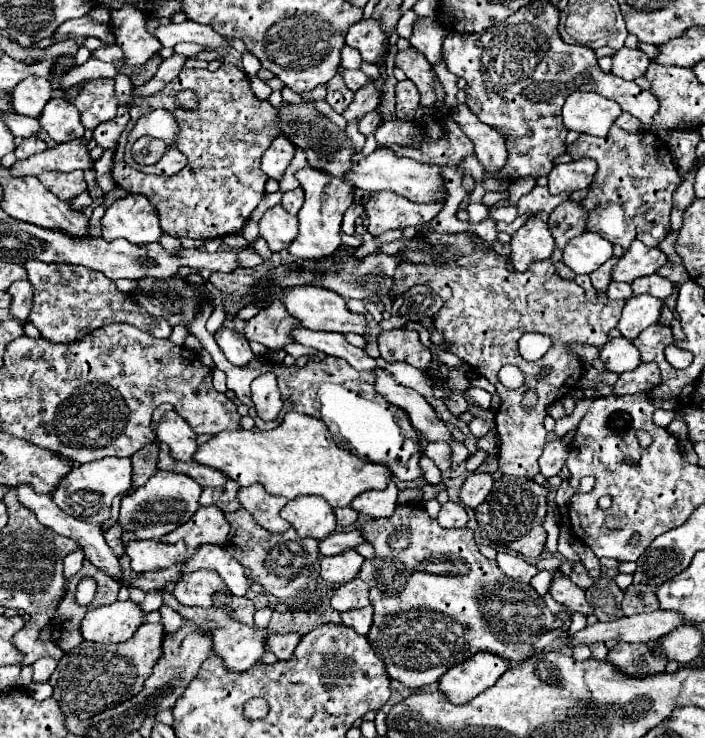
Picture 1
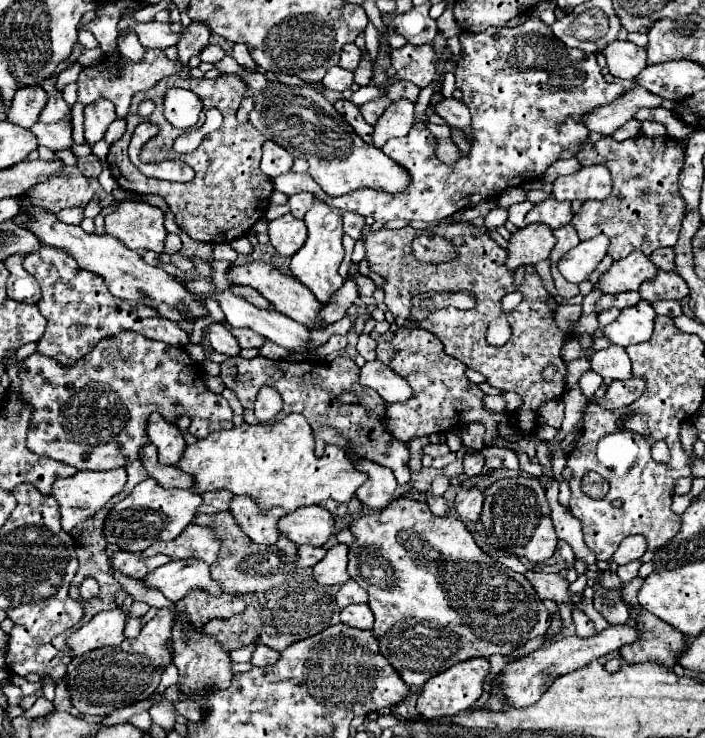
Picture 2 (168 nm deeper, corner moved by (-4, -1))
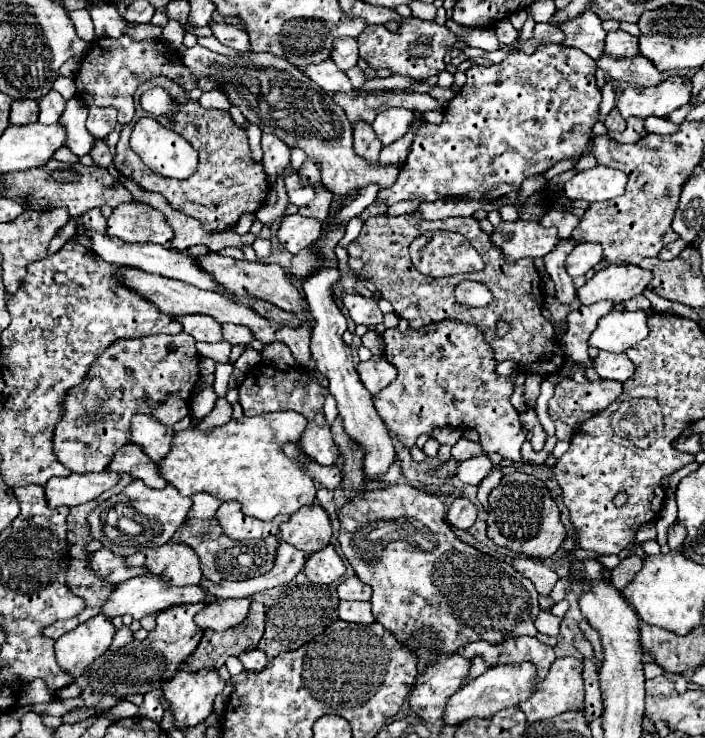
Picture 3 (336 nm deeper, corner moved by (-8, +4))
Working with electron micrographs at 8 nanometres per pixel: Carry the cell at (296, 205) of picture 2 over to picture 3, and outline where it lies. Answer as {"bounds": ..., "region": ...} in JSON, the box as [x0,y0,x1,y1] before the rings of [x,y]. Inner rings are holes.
{"bounds":[298,186,334,222],"region":[[[316,186],[316,196],[314,196],[314,200],[312,200],[310,204],[302,206],[298,214],[316,218],[316,220],[320,220],[320,222],[326,222],[332,200],[334,200],[334,194],[332,194],[330,190],[326,190],[324,186]]]}

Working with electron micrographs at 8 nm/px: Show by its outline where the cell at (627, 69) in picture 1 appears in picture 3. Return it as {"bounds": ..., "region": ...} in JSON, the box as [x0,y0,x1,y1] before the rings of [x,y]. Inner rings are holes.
{"bounds":[604,30,638,58],"region":[[[616,30],[616,32],[608,32],[606,34],[606,40],[604,40],[604,52],[606,54],[612,54],[612,56],[626,56],[626,58],[632,58],[638,54],[638,38],[622,32],[622,30]]]}

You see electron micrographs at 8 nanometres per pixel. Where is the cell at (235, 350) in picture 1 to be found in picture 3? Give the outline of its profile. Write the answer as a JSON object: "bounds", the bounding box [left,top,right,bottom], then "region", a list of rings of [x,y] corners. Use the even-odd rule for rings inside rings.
{"bounds":[178,314,222,342],"region":[[[188,314],[188,316],[180,316],[178,322],[184,326],[184,332],[190,334],[198,342],[220,342],[222,340],[220,324],[212,320],[210,316]]]}

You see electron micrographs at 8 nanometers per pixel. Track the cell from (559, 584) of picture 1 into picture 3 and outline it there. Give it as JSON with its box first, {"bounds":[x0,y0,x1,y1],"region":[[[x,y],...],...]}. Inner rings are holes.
{"bounds":[512,556,558,594],"region":[[[514,556],[512,558],[512,566],[520,574],[524,574],[526,578],[532,580],[532,584],[538,590],[538,594],[550,594],[554,584],[556,584],[556,580],[558,580],[558,574],[550,566],[542,564],[536,558],[530,558],[530,556]]]}

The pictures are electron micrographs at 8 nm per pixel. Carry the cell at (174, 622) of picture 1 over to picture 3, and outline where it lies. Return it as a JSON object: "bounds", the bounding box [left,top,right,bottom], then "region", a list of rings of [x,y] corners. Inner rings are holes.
{"bounds":[138,690,164,722],"region":[[[152,690],[152,692],[144,694],[144,702],[142,702],[140,710],[138,710],[140,716],[150,718],[150,720],[154,720],[154,722],[160,722],[160,720],[162,720],[162,714],[164,714],[164,708],[162,708],[162,704],[160,704],[160,698],[162,698],[160,690]]]}

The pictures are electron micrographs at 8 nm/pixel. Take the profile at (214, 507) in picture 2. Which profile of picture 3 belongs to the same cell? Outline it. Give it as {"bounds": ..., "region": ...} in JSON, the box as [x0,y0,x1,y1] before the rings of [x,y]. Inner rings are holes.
{"bounds":[188,494,222,520],"region":[[[194,494],[192,496],[192,508],[188,512],[188,518],[200,518],[200,520],[208,520],[216,514],[218,506],[222,504],[222,500],[216,500],[210,494]]]}

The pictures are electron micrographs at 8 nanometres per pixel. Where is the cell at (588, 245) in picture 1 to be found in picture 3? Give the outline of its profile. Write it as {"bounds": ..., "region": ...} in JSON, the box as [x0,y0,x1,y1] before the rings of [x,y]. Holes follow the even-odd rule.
{"bounds":[566,244,602,278],"region":[[[576,244],[574,250],[566,258],[566,270],[572,278],[584,276],[592,270],[598,262],[602,262],[602,248],[600,244]]]}

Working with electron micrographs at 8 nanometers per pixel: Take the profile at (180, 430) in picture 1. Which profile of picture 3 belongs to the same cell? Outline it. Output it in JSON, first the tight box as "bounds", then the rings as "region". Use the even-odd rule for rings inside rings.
{"bounds":[130,414,174,462],"region":[[[136,414],[132,418],[130,444],[140,446],[144,454],[150,456],[152,462],[160,462],[168,454],[172,438],[174,438],[174,430],[170,426],[160,424],[152,416]]]}

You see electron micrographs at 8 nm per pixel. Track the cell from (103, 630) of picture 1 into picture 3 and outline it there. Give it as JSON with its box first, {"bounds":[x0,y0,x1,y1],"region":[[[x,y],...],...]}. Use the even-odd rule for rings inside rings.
{"bounds":[54,614,114,680],"region":[[[102,614],[76,626],[68,634],[60,636],[54,644],[58,666],[76,680],[86,672],[94,658],[110,648],[114,632],[112,620],[104,618]]]}

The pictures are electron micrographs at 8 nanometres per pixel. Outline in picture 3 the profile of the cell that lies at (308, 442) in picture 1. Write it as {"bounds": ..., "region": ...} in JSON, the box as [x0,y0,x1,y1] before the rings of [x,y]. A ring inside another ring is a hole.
{"bounds":[158,410,342,520],"region":[[[290,410],[268,412],[252,418],[242,416],[240,420],[232,418],[228,424],[206,432],[188,428],[174,434],[170,452],[158,462],[158,470],[160,476],[178,488],[182,496],[206,492],[224,502],[236,500],[240,502],[244,514],[258,520],[272,520],[278,514],[294,514],[298,508],[314,502],[314,480],[328,490],[338,488],[342,482],[336,466],[320,466],[318,462],[310,462],[306,468],[302,468],[282,454],[282,446],[288,442],[300,446],[298,438],[304,428],[306,418]]]}

